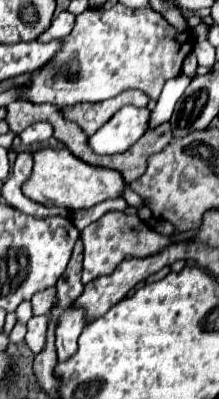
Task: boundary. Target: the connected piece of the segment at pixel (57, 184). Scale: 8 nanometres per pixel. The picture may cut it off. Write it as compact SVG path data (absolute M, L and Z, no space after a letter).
M40 149L34 153L32 177L24 183L22 191L26 197L46 207L58 205L76 211L76 209L88 209L106 199L118 199L122 197L126 187L128 183L122 181L122 175L118 175L118 171L114 169L94 167L90 163L84 163L68 149Z

